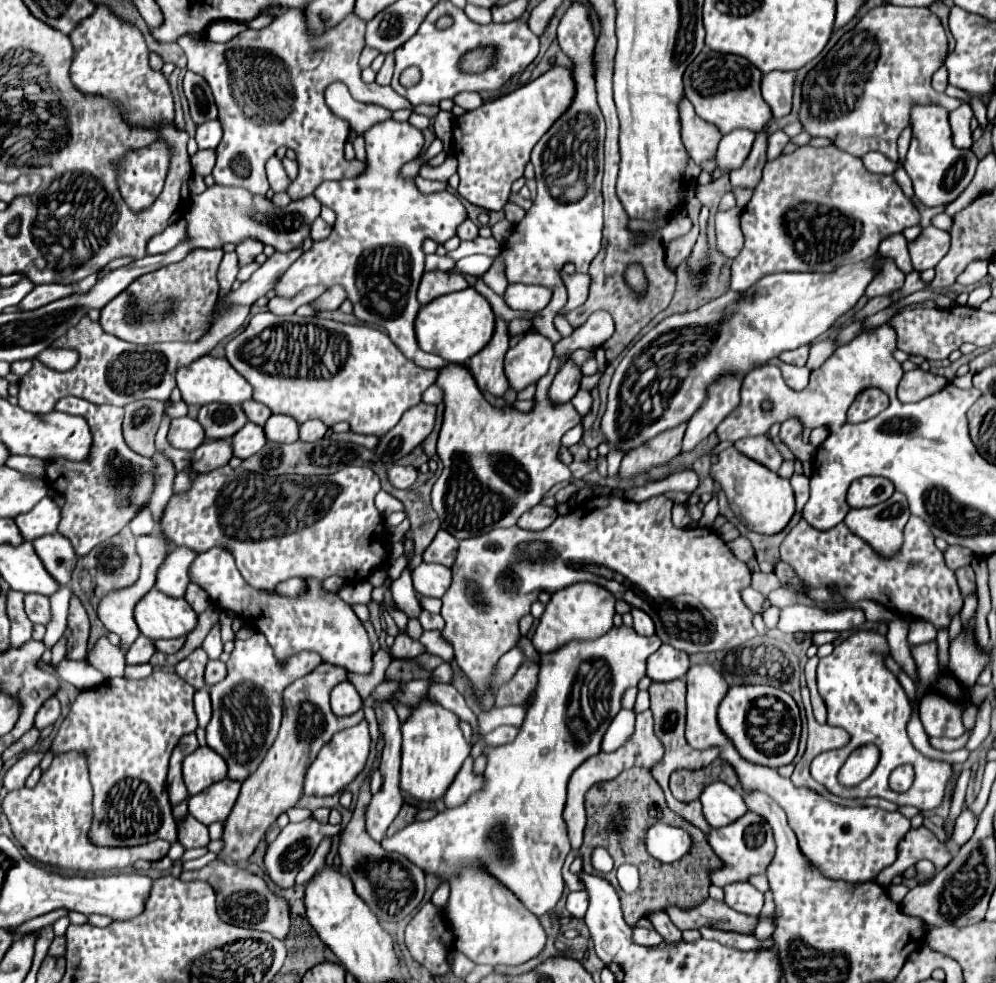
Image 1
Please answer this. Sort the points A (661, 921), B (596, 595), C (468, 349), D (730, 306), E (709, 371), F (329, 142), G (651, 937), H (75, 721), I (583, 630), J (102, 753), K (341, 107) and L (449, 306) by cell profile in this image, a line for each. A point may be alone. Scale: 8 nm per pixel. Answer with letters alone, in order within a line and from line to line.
A
B I
C L
D E
F
G
H J
K

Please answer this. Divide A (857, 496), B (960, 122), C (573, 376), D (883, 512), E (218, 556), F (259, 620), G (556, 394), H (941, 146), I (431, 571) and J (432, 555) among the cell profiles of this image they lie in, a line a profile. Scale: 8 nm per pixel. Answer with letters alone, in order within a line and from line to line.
A
B
C G
D
E F
H
I
J

